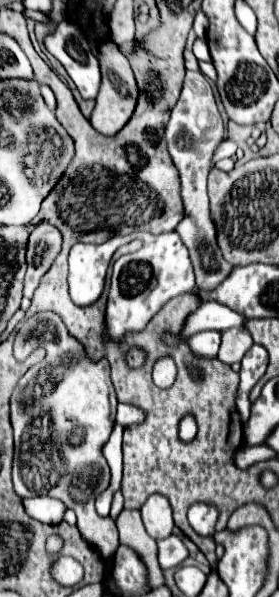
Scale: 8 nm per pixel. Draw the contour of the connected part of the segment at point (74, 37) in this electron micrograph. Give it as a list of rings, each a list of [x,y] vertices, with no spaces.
[[[62,20],[54,32],[44,38],[44,46],[66,68],[82,98],[96,98],[100,88],[100,66],[84,32],[74,22]]]

